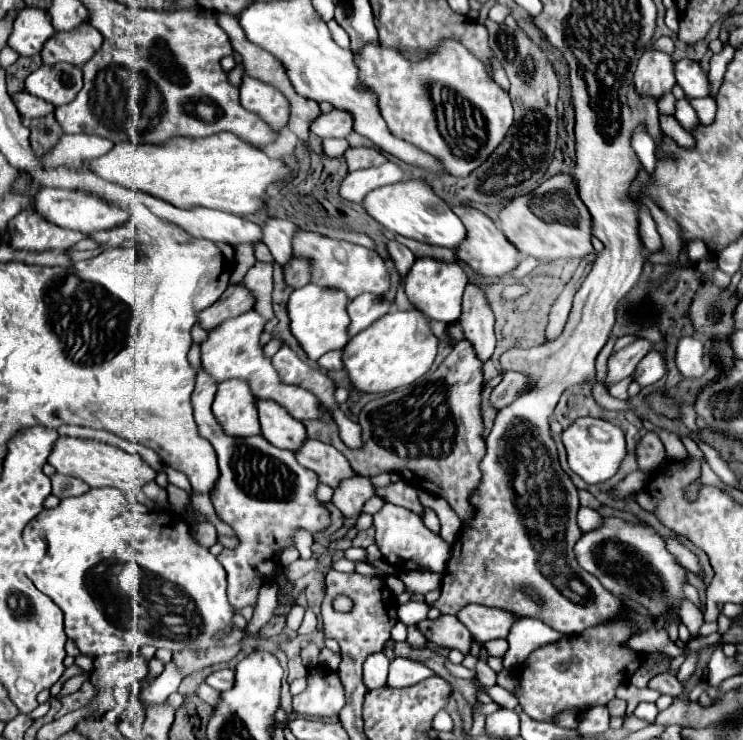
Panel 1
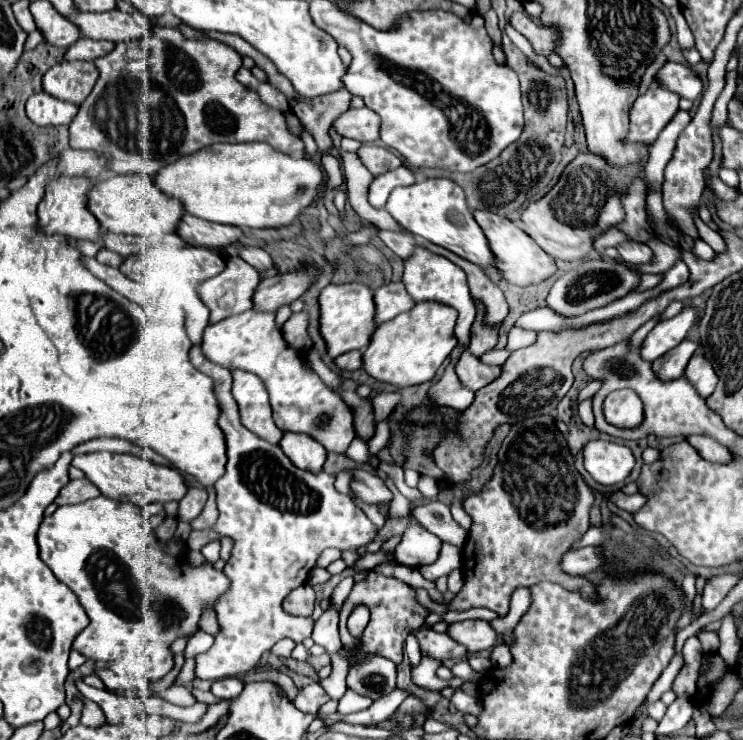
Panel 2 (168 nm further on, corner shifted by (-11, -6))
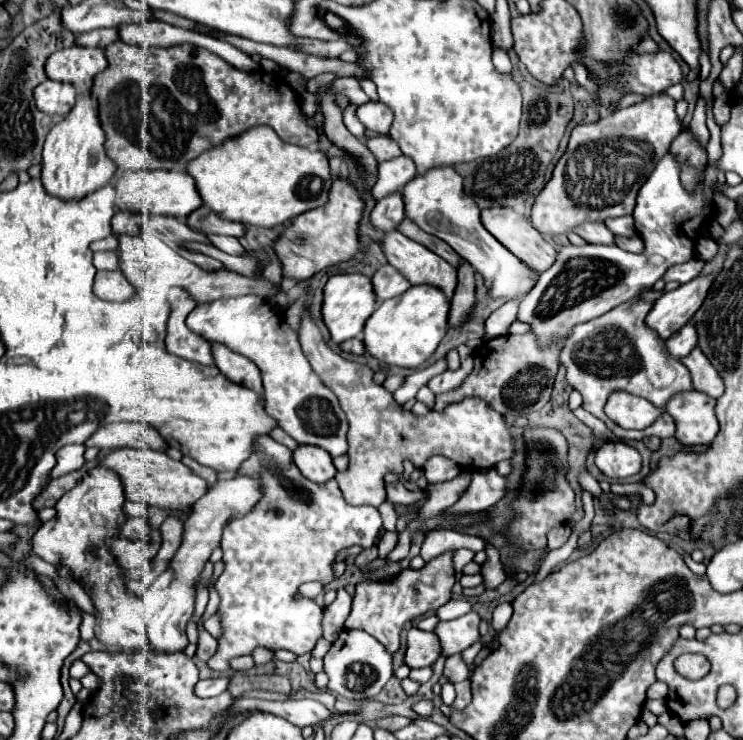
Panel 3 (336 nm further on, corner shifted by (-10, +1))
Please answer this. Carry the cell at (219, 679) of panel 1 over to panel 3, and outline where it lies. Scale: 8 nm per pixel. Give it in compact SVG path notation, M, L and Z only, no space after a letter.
M215 677L215 679L199 679L197 685L195 685L195 695L197 697L217 697L221 695L229 685L229 679L227 677Z

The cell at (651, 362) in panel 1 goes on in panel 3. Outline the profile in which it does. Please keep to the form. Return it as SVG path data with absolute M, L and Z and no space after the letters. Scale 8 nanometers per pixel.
M689 321L687 325L683 325L675 335L671 335L667 341L667 349L677 357L685 357L687 353L691 353L697 347L697 331L695 325Z

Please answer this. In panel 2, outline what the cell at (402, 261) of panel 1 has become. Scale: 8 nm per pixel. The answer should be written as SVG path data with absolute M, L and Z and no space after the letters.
M380 230L378 236L402 260L410 258L412 252L414 252L414 248L416 248L416 238L412 234L396 234L396 232L388 232L388 230Z

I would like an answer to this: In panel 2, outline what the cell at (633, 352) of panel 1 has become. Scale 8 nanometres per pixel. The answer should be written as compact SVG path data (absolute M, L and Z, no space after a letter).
M684 308L672 320L658 322L642 342L642 348L640 348L642 360L654 362L662 354L666 354L668 350L678 346L686 338L686 332L692 328L694 320L696 320L696 310Z

